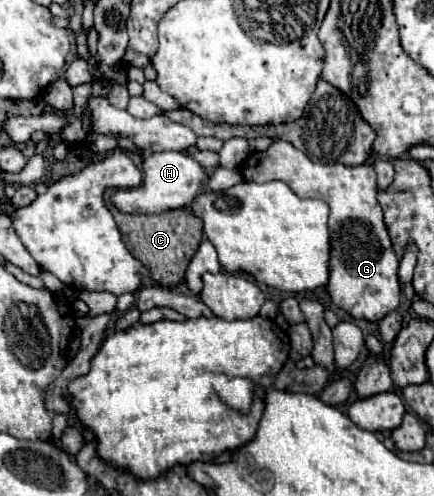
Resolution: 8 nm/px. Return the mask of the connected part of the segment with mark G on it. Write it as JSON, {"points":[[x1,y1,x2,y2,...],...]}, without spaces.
{"points":[[278,140,268,150,250,154,244,162,242,174,252,182,282,180,296,194,310,194,330,206,328,226,332,232,332,258,328,292,336,306,344,308,352,318,364,318,370,322,380,322,380,318,400,308,402,286,398,280,398,256,392,250,382,208,376,198,376,172,372,164,354,168,342,164,314,164,290,142]]}

